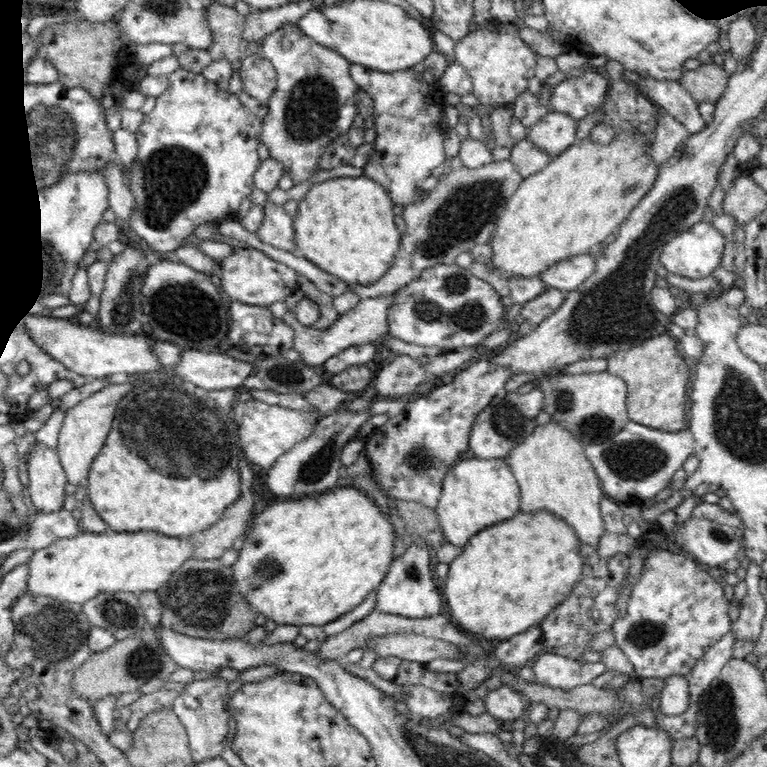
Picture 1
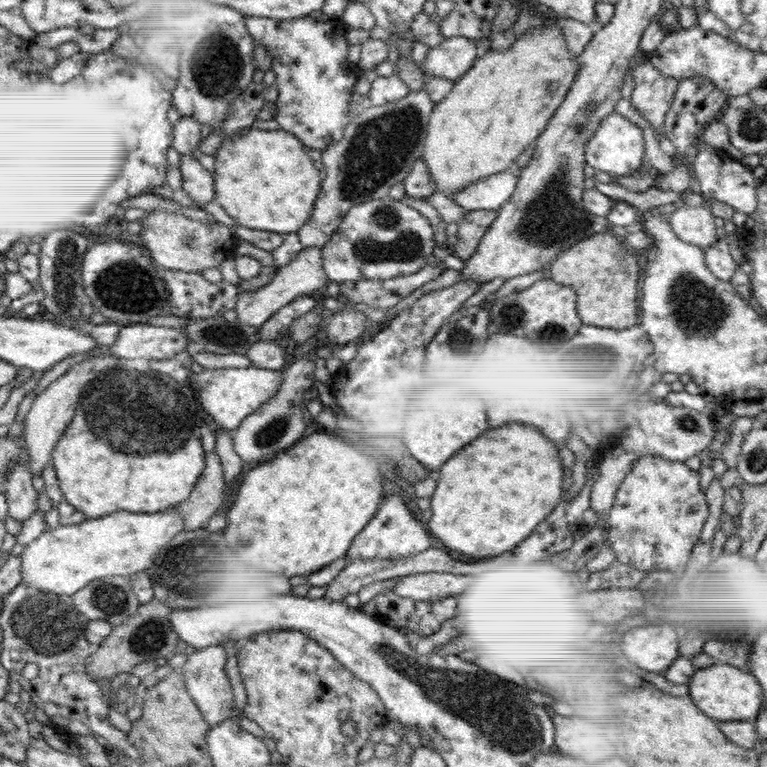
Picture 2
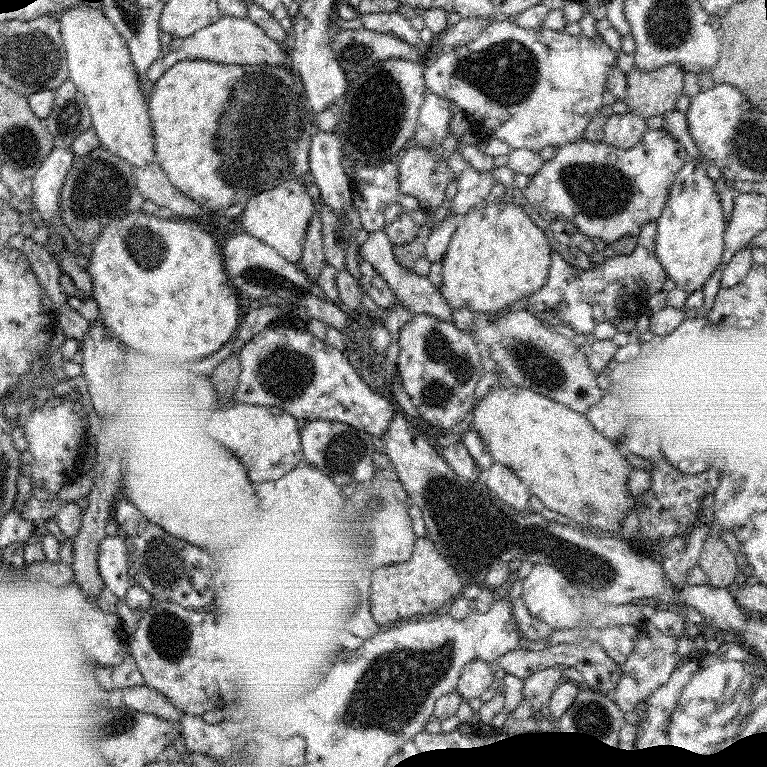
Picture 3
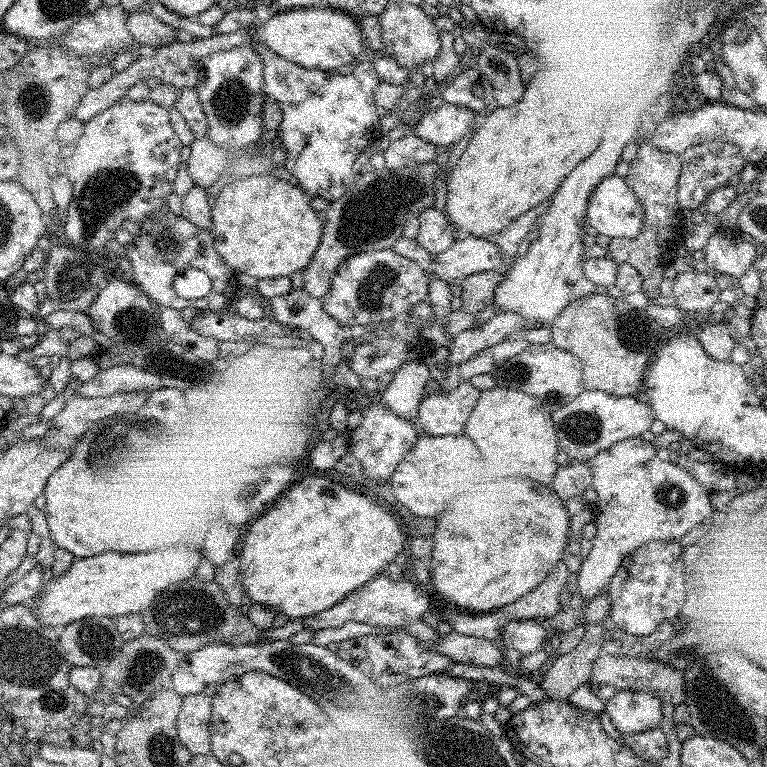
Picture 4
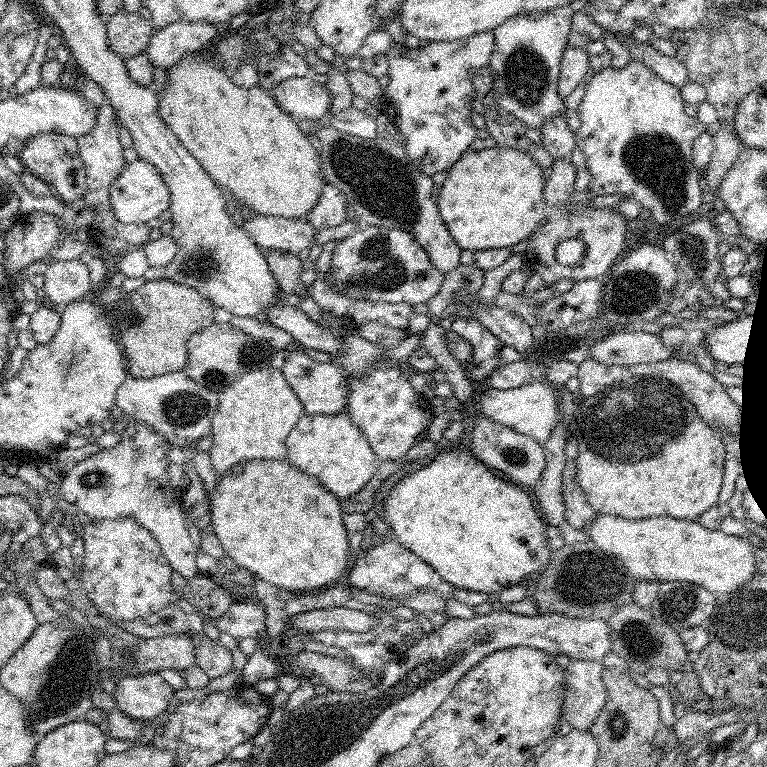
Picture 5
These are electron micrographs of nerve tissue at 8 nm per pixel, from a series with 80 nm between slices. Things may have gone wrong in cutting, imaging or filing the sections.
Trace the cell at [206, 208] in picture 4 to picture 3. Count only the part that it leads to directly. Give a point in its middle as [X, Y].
[474, 187]

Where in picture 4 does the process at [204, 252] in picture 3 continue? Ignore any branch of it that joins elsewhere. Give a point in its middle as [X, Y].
[322, 539]

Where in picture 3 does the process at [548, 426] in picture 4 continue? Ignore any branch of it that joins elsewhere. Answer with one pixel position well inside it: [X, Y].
[295, 512]

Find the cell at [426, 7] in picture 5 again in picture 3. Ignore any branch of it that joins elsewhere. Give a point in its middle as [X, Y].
[689, 242]

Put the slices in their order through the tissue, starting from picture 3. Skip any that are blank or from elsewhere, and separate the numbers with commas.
3, 1, 2, 5, 4

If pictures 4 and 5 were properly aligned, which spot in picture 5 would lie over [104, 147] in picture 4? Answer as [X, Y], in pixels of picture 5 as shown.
[654, 112]

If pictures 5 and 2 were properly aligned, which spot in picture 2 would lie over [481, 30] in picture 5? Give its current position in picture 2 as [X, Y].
[256, 11]

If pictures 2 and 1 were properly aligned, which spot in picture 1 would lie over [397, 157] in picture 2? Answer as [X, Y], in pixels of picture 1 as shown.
[474, 225]

